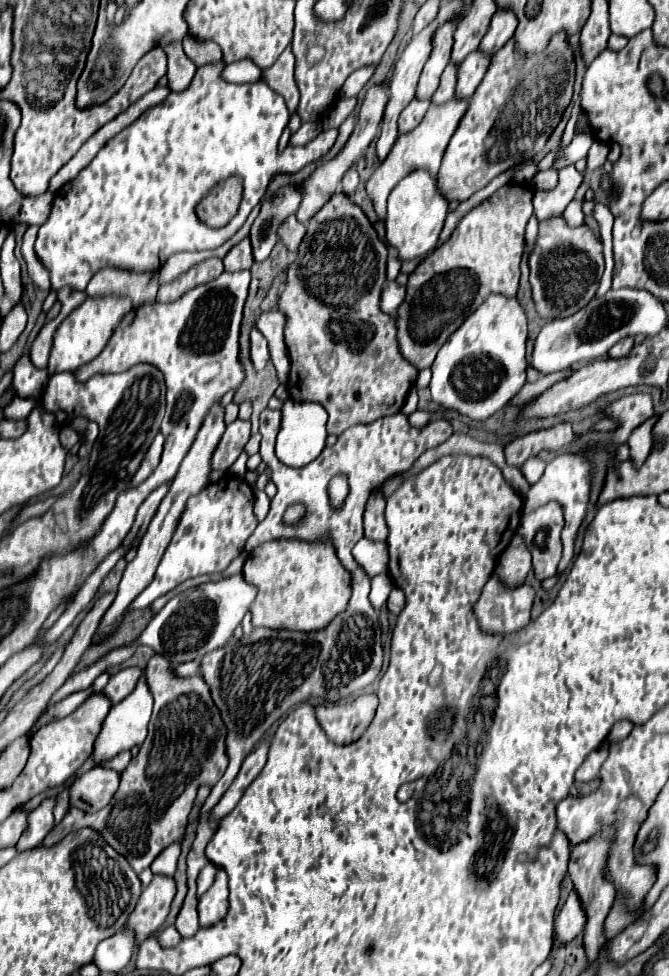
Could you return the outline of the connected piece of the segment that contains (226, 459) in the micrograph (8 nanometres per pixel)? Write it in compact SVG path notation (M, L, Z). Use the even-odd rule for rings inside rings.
M234 420L226 426L226 432L212 456L212 468L226 472L234 460L244 450L244 444L250 438L250 420Z

